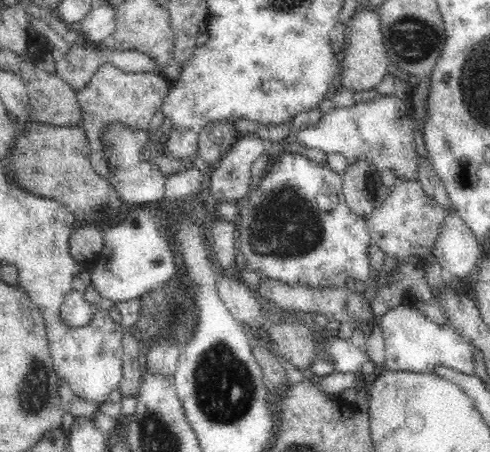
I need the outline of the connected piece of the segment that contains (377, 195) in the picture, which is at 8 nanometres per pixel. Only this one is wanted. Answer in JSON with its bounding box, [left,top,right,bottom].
[343,160,387,218]

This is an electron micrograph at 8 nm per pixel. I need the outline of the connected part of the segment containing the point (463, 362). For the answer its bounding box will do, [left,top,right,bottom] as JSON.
[374,304,474,375]

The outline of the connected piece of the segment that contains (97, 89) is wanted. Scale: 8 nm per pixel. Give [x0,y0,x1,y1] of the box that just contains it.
[76,64,171,178]

